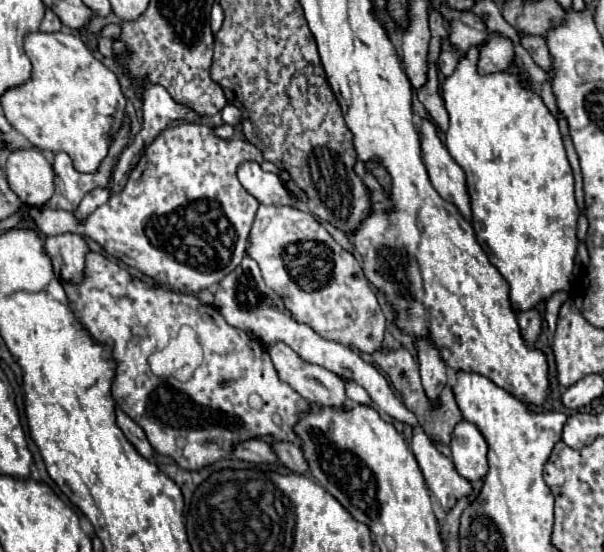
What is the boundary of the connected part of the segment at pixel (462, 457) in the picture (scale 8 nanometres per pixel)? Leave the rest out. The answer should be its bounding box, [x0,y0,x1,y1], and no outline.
[450,419,488,481]

